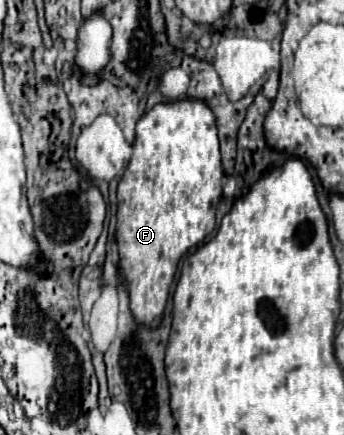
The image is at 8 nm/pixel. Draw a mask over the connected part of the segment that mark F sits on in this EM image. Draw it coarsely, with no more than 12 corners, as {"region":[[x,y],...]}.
{"region":[[201,100],[137,122],[117,248],[137,322],[215,228],[223,174]]}

